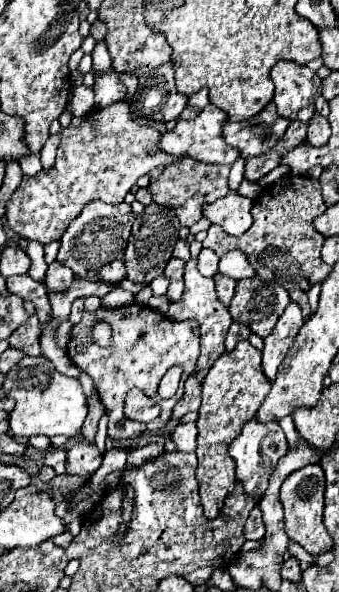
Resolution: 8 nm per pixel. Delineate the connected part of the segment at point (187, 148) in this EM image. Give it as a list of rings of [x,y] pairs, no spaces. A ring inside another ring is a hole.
[[[209,104],[199,116],[195,116],[193,120],[177,120],[175,128],[169,130],[163,138],[161,138],[161,144],[159,148],[169,152],[169,154],[175,154],[175,156],[189,156],[189,158],[195,158],[199,162],[205,162],[205,164],[225,164],[225,166],[231,166],[237,158],[239,158],[239,152],[235,148],[231,148],[229,144],[223,142],[223,134],[221,134],[221,126],[225,122],[227,114],[223,110],[219,110],[217,106]]]

